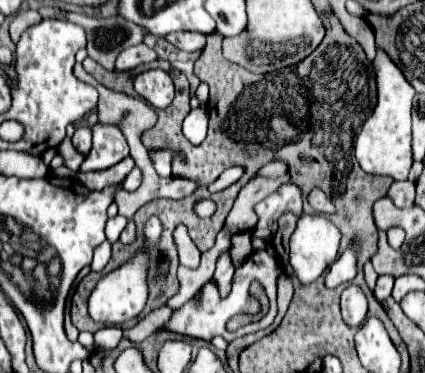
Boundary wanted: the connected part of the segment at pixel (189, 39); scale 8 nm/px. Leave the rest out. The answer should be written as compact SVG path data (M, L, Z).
M177 32L177 34L167 34L165 38L171 40L173 46L177 46L179 50L187 52L195 52L205 46L205 36L199 32Z

